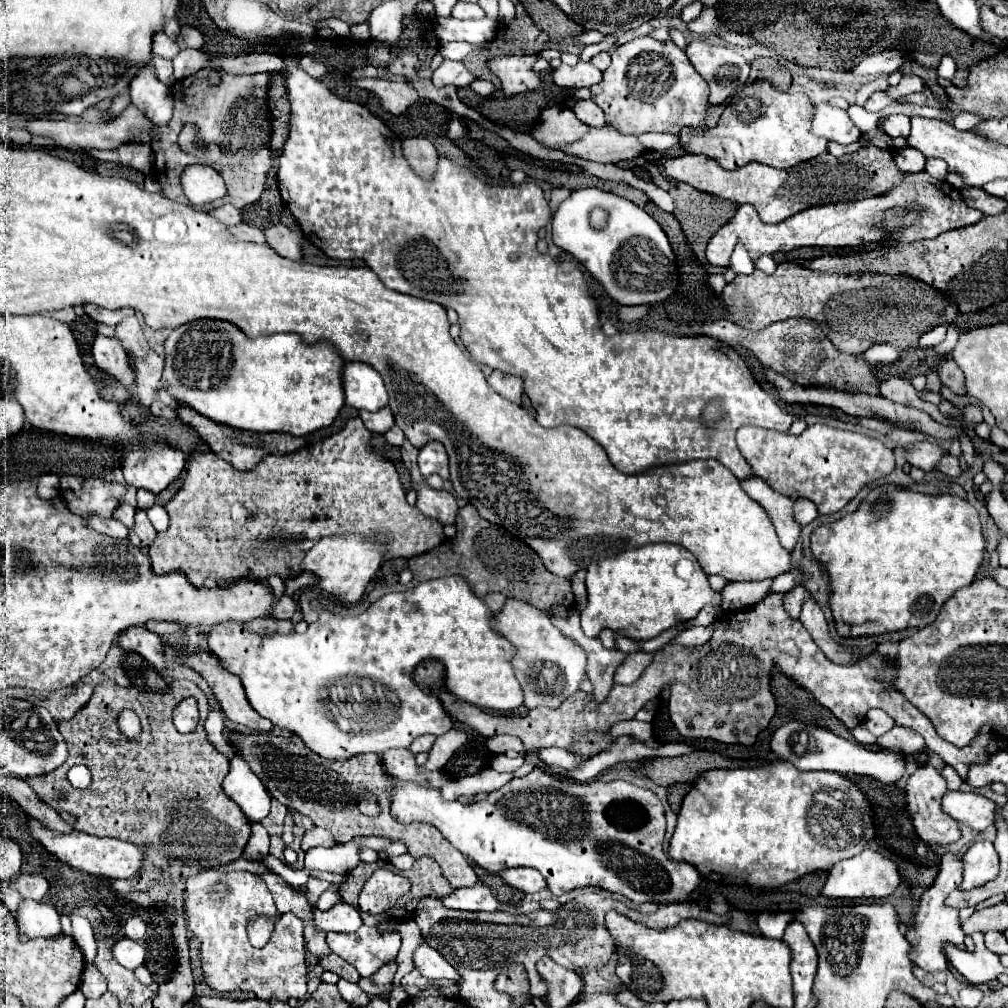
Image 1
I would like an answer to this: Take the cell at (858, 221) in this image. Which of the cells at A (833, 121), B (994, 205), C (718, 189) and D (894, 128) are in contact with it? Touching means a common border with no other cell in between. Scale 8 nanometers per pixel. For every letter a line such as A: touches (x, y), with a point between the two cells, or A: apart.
A: apart
B: touches (969, 205)
C: touches (818, 205)
D: apart

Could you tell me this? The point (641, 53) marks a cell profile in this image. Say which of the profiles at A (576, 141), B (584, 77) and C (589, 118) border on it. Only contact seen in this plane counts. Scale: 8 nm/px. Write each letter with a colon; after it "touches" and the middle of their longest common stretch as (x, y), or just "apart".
A: touches (621, 131)
B: touches (599, 81)
C: touches (600, 109)

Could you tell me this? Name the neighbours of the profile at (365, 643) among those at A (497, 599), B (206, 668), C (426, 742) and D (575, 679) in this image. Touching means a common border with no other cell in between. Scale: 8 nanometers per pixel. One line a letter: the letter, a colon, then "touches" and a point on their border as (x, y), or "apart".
A: touches (487, 604)
B: touches (244, 690)
C: touches (421, 735)
D: touches (512, 658)

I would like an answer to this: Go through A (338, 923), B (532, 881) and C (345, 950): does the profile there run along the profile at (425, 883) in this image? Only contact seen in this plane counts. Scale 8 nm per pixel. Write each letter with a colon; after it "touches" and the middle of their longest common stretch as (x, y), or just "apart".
A: touches (360, 918)
B: apart
C: touches (369, 926)

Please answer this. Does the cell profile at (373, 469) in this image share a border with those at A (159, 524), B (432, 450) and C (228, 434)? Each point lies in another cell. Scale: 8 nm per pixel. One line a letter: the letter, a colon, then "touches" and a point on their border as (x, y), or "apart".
A: touches (168, 519)
B: apart
C: touches (256, 464)

